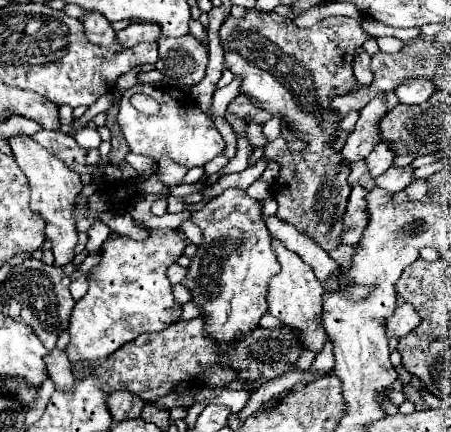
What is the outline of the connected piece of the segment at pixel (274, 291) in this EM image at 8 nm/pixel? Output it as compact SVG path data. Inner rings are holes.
M273 238L273 246L277 252L279 264L281 264L281 272L275 278L271 278L271 282L269 282L269 296L267 296L269 312L283 326L289 326L295 330L303 348L321 352L323 344L327 342L327 332L323 330L323 322L321 322L323 286L319 286L319 280L315 278L315 274L311 274L309 266L297 254L291 254L281 242L275 242L275 238Z

